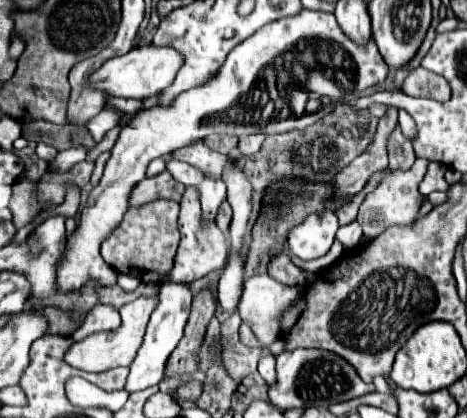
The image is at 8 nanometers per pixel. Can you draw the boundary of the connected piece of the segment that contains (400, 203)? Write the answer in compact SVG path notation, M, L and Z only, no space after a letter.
M416 158L414 166L406 172L402 170L396 170L392 174L388 174L380 186L366 196L366 200L362 202L360 206L360 212L358 212L358 224L362 226L364 230L364 236L368 238L374 238L378 236L382 230L394 226L394 224L400 224L400 226L410 226L416 222L418 218L418 210L420 210L420 192L418 192L418 182L424 178L426 170L428 170L428 164L430 160L424 160L424 158Z

